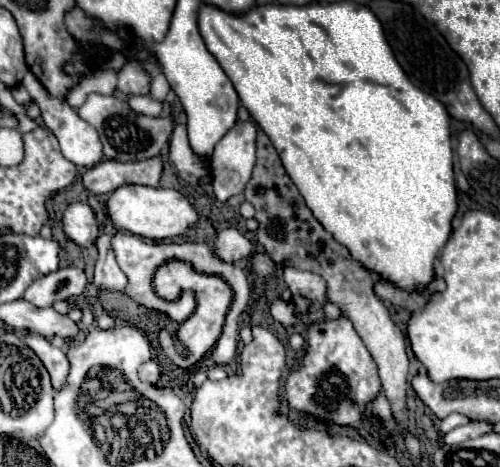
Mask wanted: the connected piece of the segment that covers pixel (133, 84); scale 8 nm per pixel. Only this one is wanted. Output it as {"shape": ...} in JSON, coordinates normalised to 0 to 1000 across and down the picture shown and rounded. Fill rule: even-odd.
{"shape":[[[260,133],[236,154],[236,193],[252,206],[268,201],[296,201],[300,193],[300,158],[292,158],[280,137]]]}

